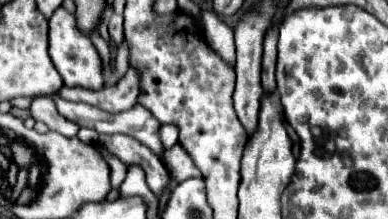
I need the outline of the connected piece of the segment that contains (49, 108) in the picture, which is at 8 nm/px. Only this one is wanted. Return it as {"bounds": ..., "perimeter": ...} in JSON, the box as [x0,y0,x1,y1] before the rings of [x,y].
{"bounds":[29,96,79,138],"perimeter":[[[37,96],[37,98],[33,98],[29,112],[31,112],[31,118],[35,122],[43,122],[49,130],[59,132],[59,134],[63,134],[67,138],[73,138],[79,132],[77,124],[69,122],[67,118],[63,118],[57,112],[57,108],[55,108],[55,104],[53,104],[53,100],[49,96]]]}

